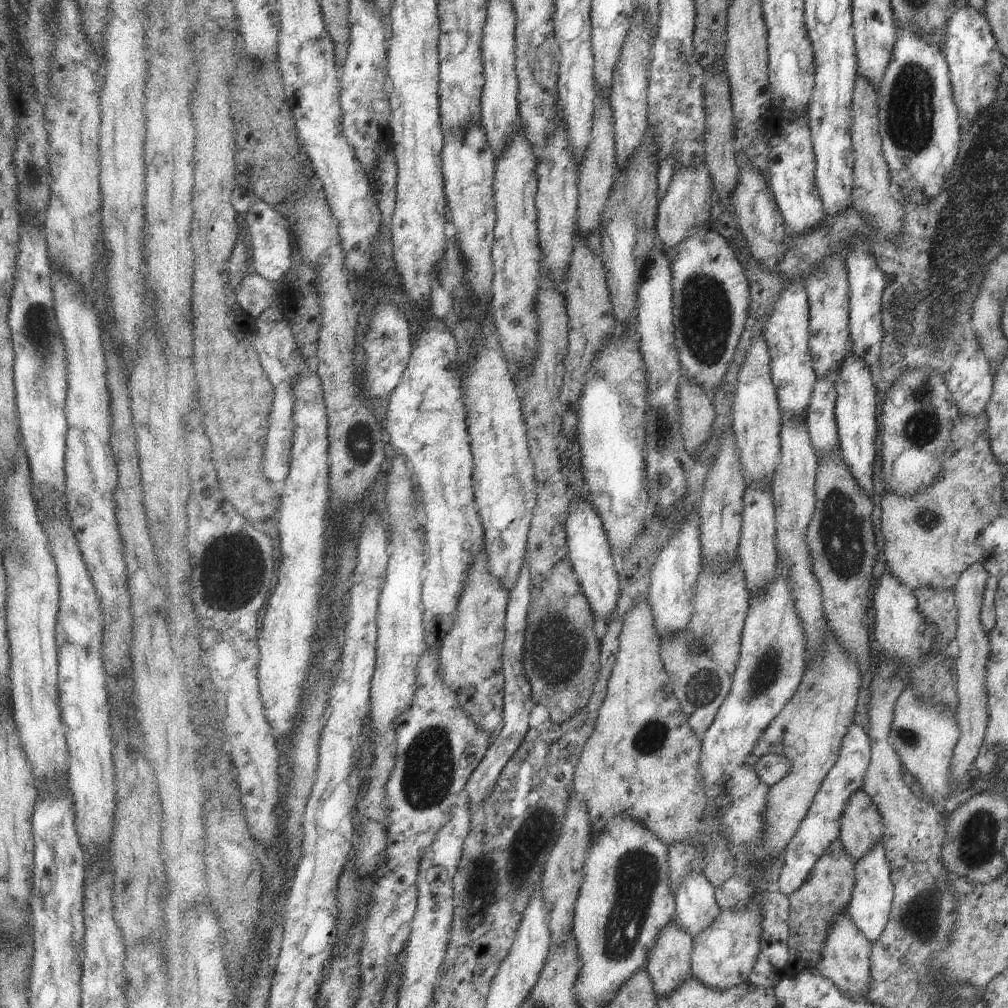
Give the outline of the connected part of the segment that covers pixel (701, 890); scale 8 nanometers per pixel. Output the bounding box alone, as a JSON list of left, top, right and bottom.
[675,871,723,940]

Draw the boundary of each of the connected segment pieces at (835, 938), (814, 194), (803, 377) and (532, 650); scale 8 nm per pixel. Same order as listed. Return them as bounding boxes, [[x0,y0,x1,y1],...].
[[815,912,872,1002],[765,115,826,235],[764,278,818,422],[523,561,601,724]]

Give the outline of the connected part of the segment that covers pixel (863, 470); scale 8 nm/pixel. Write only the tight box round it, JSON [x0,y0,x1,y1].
[836,337,877,496]

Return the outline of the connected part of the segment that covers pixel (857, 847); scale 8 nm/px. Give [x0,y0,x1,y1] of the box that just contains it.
[841,790,886,863]

